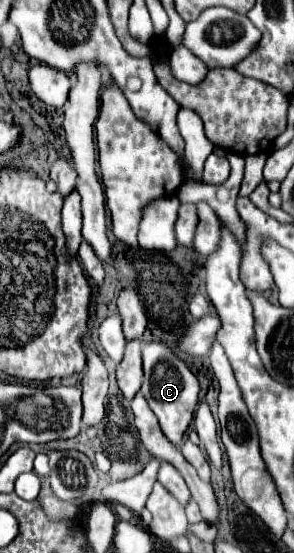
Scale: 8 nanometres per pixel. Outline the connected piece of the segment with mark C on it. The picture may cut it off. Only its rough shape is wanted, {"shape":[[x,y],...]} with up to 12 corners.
{"shape":[[142,344],[140,392],[180,446],[198,378],[166,344]]}

